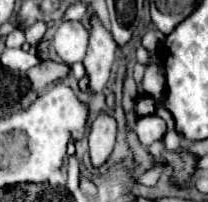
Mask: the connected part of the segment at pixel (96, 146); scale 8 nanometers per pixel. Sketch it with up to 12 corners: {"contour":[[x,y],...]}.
{"contour":[[99,113],[89,125],[93,165],[101,165],[113,151],[117,121]]}

